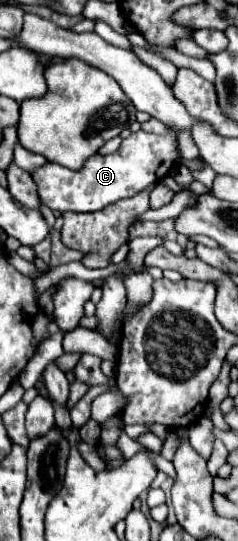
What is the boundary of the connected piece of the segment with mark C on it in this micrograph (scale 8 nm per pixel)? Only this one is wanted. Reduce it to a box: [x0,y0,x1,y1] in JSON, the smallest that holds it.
[31,127,203,213]

